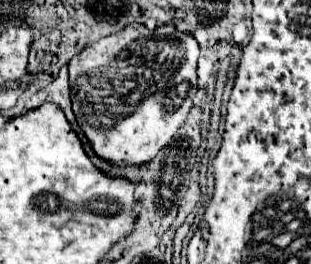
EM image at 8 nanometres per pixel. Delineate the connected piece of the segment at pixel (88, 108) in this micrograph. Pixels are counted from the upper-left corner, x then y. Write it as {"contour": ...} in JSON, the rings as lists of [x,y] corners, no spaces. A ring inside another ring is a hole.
{"contour":[[[130,24],[74,56],[68,64],[72,108],[94,152],[106,160],[112,160],[114,164],[140,164],[150,162],[160,148],[168,146],[192,110],[192,96],[198,90],[198,58],[198,42],[190,40],[188,36],[186,40],[168,36],[162,38],[154,32],[148,32],[144,24]]]}

